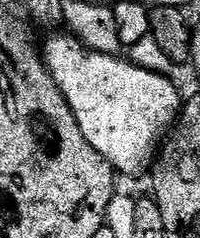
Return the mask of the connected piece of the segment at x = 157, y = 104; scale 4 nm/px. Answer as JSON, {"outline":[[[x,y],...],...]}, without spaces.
{"outline":[[[70,34],[49,37],[47,45],[42,45],[41,55],[65,102],[69,102],[77,118],[77,126],[81,126],[81,134],[85,134],[85,142],[89,142],[89,146],[93,146],[97,154],[105,157],[120,177],[146,177],[152,171],[165,137],[179,118],[181,99],[179,100],[179,92],[175,89],[174,82],[170,80],[172,77],[145,70],[132,64],[127,58],[94,52]]]}

